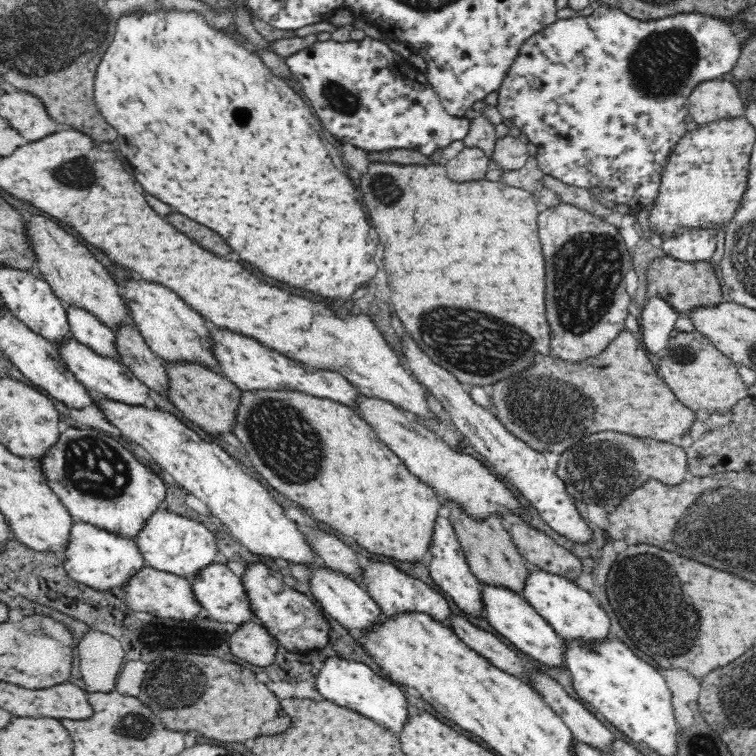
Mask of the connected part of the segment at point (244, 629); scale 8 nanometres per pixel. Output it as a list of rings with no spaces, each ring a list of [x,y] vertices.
[[[248,621],[230,634],[230,650],[238,658],[242,658],[256,666],[270,665],[278,648],[277,640],[263,625]]]

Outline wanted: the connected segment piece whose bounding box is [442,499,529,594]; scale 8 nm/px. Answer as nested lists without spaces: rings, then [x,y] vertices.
[[[443,499],[442,503],[450,508],[449,521],[454,526],[470,570],[478,577],[480,584],[508,587],[521,594],[529,573],[528,563],[519,553],[512,536],[500,523],[501,518],[498,515],[488,515],[485,519],[474,519],[460,507],[460,504]]]

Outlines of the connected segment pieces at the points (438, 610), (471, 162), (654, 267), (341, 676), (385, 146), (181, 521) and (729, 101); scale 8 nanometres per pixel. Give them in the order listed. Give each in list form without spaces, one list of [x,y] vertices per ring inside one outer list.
[[[363,558],[362,560],[363,575],[361,576],[361,584],[376,601],[384,616],[391,617],[399,612],[422,612],[432,616],[436,621],[446,624],[446,626],[451,626],[449,624],[451,610],[448,603],[446,603],[446,598],[434,591],[430,585],[418,579],[418,577],[414,578],[404,573],[392,562],[382,562],[374,560],[374,558]]]
[[[465,146],[446,164],[446,172],[450,180],[468,182],[484,179],[486,171],[492,166],[489,156],[481,148]]]
[[[672,256],[660,257],[650,262],[646,275],[648,283],[654,281],[658,295],[668,301],[680,316],[698,305],[719,305],[725,294],[718,271],[710,261],[684,262]]]
[[[330,656],[325,658],[320,669],[315,671],[314,678],[316,690],[324,699],[354,710],[396,734],[399,734],[406,724],[409,713],[404,693],[398,684],[394,684],[383,674],[374,673],[368,665]]]
[[[367,36],[359,41],[317,41],[313,46],[286,57],[285,63],[292,76],[301,82],[302,94],[310,100],[325,130],[341,144],[351,144],[366,152],[414,149],[434,157],[438,148],[443,149],[454,141],[462,141],[469,133],[469,120],[448,114],[425,73],[400,53],[391,50],[384,41]]]
[[[156,509],[150,518],[146,519],[146,524],[137,532],[135,543],[142,553],[145,565],[160,571],[166,571],[176,575],[182,575],[188,579],[192,578],[201,568],[208,566],[214,560],[218,552],[215,537],[203,523],[180,515],[174,512],[164,512]]]
[[[723,78],[699,82],[688,97],[694,122],[705,125],[744,115],[744,100],[734,83]]]

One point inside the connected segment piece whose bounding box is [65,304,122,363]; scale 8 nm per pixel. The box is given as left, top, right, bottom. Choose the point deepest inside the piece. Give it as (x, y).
(84, 327)

